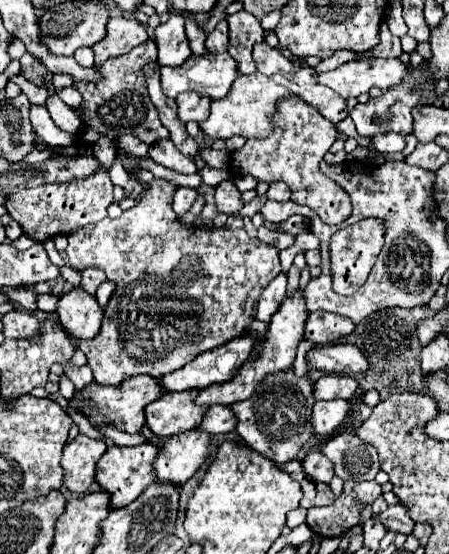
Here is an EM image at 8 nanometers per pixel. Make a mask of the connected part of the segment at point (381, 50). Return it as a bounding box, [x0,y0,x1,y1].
[357,21,401,57]

